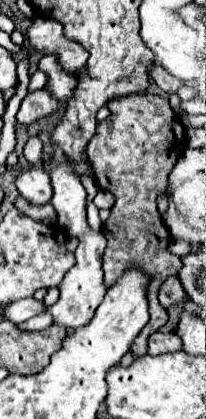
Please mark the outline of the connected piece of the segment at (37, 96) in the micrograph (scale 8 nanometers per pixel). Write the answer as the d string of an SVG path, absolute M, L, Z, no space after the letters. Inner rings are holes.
M37 89L21 101L21 109L17 113L17 123L21 127L29 127L39 117L55 113L57 109L59 109L57 99L51 93L47 93L45 89Z

